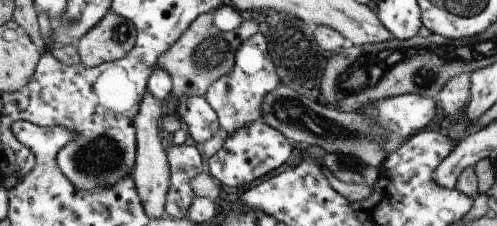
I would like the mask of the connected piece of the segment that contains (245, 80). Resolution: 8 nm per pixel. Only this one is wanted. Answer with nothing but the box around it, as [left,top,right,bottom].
[206,33,283,134]

